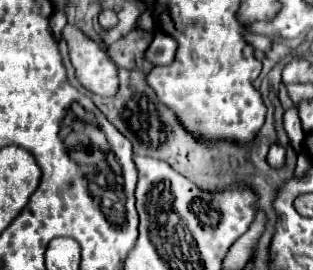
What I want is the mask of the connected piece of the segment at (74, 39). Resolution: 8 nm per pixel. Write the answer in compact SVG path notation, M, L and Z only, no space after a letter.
M72 25L64 27L62 37L68 41L68 55L80 85L102 97L116 93L116 67L106 53Z

